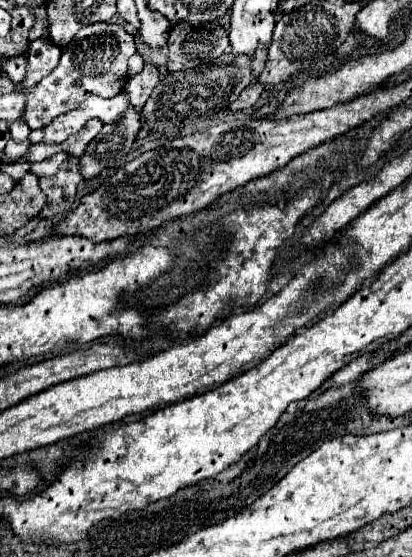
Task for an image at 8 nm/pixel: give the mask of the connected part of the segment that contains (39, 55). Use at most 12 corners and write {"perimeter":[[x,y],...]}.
{"perimeter":[[46,38],[28,48],[22,90],[36,86],[60,60],[62,48]]}

